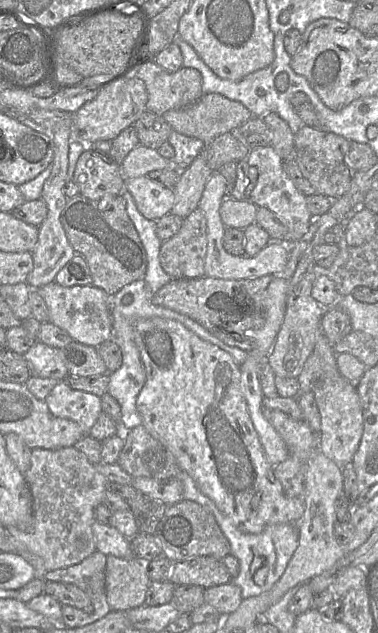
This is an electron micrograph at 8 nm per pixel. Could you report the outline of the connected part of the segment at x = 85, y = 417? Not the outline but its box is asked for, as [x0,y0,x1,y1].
[44,380,102,436]

